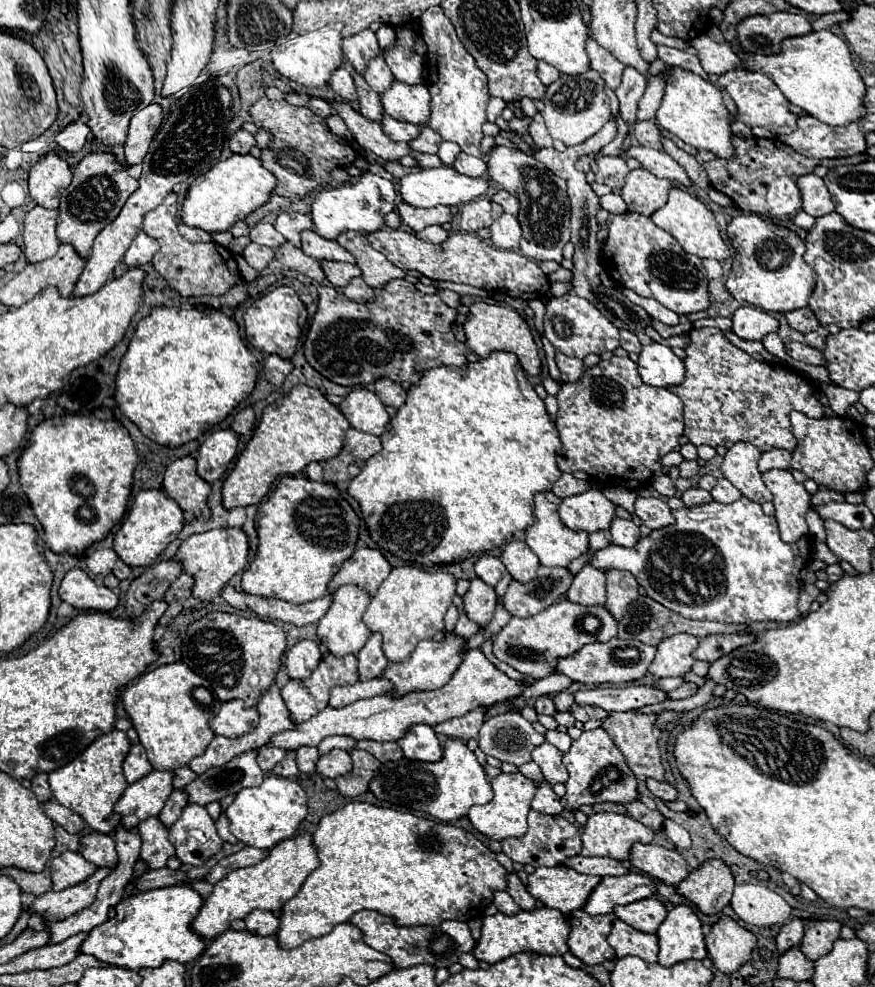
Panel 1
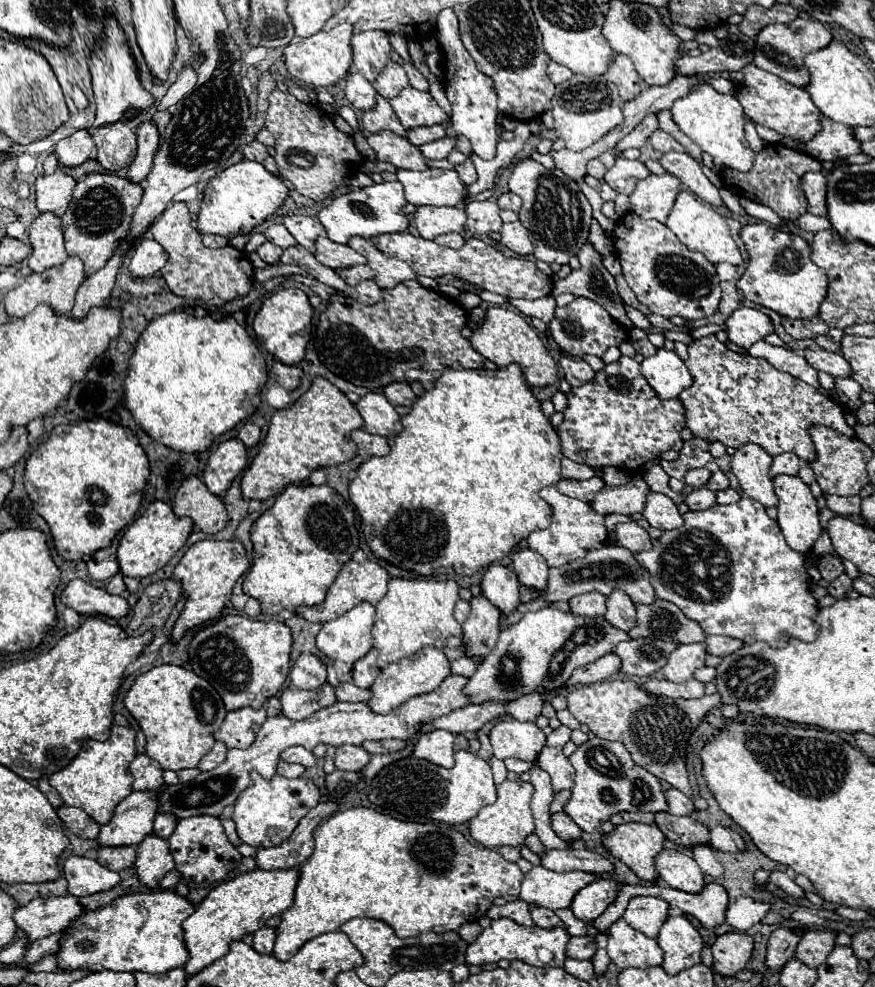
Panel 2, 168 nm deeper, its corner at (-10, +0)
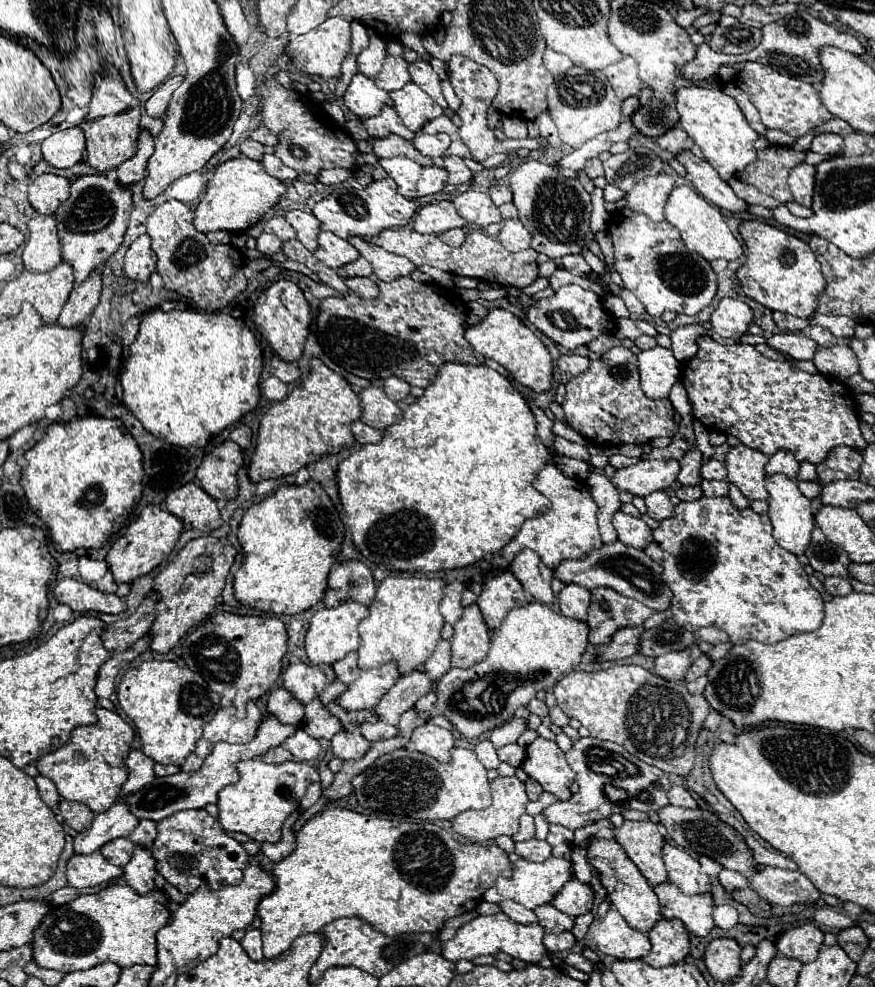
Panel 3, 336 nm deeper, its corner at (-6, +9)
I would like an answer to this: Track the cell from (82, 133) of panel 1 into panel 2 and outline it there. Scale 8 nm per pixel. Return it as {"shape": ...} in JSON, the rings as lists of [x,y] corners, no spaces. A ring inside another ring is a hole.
{"shape":[[[79,130],[63,140],[57,142],[55,146],[55,154],[61,166],[81,166],[85,160],[91,158],[93,152],[93,140],[91,134],[87,130]]]}

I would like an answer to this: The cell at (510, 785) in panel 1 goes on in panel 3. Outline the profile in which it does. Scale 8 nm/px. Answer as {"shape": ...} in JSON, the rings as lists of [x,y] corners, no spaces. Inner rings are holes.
{"shape":[[[497,777],[495,781],[491,781],[491,795],[493,795],[491,807],[483,811],[463,811],[453,819],[453,829],[473,843],[491,841],[497,839],[499,835],[511,837],[519,831],[519,817],[525,813],[525,805],[529,803],[525,793],[525,783],[519,781],[517,777]]]}

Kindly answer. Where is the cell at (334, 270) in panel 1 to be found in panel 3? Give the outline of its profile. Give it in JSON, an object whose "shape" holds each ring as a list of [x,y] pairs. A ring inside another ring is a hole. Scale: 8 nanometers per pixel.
{"shape":[[[359,257],[359,259],[355,259],[355,261],[351,261],[351,263],[343,265],[343,267],[339,267],[339,269],[337,269],[337,273],[339,273],[339,277],[343,277],[343,279],[353,277],[353,275],[369,277],[369,275],[373,273],[373,267],[371,267],[371,263],[369,263],[367,259]]]}

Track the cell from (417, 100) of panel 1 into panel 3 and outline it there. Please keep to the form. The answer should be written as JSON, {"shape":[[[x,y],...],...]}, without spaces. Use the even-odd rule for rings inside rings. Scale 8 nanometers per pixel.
{"shape":[[[407,83],[399,91],[391,91],[389,95],[393,99],[395,111],[411,131],[419,131],[427,121],[443,113],[443,109],[415,83]]]}

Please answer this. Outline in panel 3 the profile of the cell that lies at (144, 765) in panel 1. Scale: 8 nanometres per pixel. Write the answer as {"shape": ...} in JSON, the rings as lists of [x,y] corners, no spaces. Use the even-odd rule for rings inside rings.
{"shape":[[[131,749],[127,755],[127,767],[129,767],[129,777],[123,785],[123,793],[135,793],[139,789],[143,789],[145,785],[149,785],[155,779],[155,771],[153,771],[155,761],[151,757],[147,757],[141,749]]]}

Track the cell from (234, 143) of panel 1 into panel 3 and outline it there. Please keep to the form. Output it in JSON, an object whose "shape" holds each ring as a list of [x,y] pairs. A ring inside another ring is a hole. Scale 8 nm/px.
{"shape":[[[245,139],[245,141],[239,145],[239,149],[241,149],[241,153],[243,153],[245,157],[257,159],[257,161],[261,161],[261,157],[263,157],[263,153],[265,153],[263,145],[257,143],[257,141],[253,141],[253,139]]]}

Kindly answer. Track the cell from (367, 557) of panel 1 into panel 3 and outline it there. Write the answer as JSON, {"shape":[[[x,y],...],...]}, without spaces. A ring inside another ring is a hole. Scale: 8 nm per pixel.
{"shape":[[[339,561],[331,567],[323,603],[325,607],[335,607],[347,599],[363,605],[371,605],[375,599],[373,573],[361,561]]]}

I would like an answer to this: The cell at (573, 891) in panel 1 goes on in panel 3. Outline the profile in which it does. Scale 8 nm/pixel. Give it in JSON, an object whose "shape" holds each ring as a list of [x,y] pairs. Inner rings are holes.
{"shape":[[[549,857],[543,863],[533,863],[527,859],[519,859],[513,865],[513,875],[511,879],[499,877],[495,887],[499,889],[499,893],[503,895],[503,899],[513,899],[521,905],[525,905],[527,909],[535,909],[539,905],[551,903],[553,897],[563,889],[563,885],[573,879],[573,865],[567,857]]]}

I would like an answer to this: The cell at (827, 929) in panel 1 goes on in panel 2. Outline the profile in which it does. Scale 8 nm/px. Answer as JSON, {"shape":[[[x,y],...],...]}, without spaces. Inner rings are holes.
{"shape":[[[805,930],[799,946],[795,948],[795,958],[807,964],[809,968],[819,968],[833,948],[835,948],[835,932]]]}

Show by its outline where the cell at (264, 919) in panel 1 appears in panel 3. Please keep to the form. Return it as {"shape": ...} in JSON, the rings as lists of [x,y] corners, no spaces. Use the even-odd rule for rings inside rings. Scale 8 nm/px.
{"shape":[[[249,927],[247,933],[245,933],[245,937],[241,939],[241,945],[243,945],[243,949],[247,951],[247,955],[251,959],[255,959],[255,961],[263,959],[263,951],[261,951],[261,931],[259,929]]]}

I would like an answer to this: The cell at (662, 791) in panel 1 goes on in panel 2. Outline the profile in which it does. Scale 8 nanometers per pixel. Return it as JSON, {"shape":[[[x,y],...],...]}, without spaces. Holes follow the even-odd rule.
{"shape":[[[671,788],[665,794],[667,794],[667,802],[669,802],[669,812],[671,814],[675,814],[675,816],[689,816],[689,814],[695,812],[693,800],[687,798],[685,794],[681,794],[679,790]]]}

